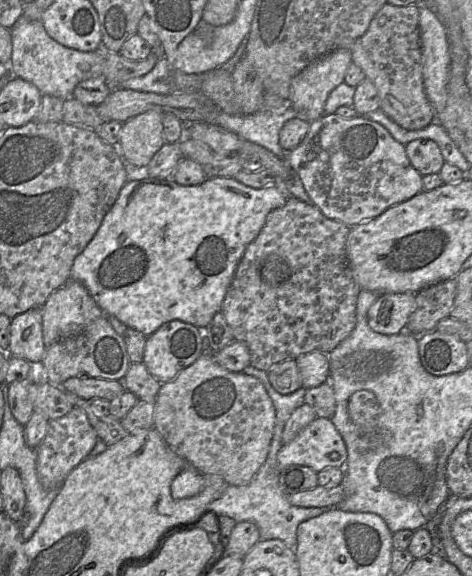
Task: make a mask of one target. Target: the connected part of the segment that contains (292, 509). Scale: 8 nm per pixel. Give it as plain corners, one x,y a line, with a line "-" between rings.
252,365
244,368
243,372
259,379
273,402
276,419
272,441
265,463
250,483
243,486
228,486
222,496
210,503
207,509
214,511
218,516
228,516
235,520
236,523
244,521
254,523
259,529
260,540
282,540
296,554
298,525
310,518
321,515
329,509
328,507
297,507
292,505
288,497
281,491
278,480
277,455
282,447
282,433
292,412
305,403
306,389
300,387
291,394
280,394
271,385
267,372

